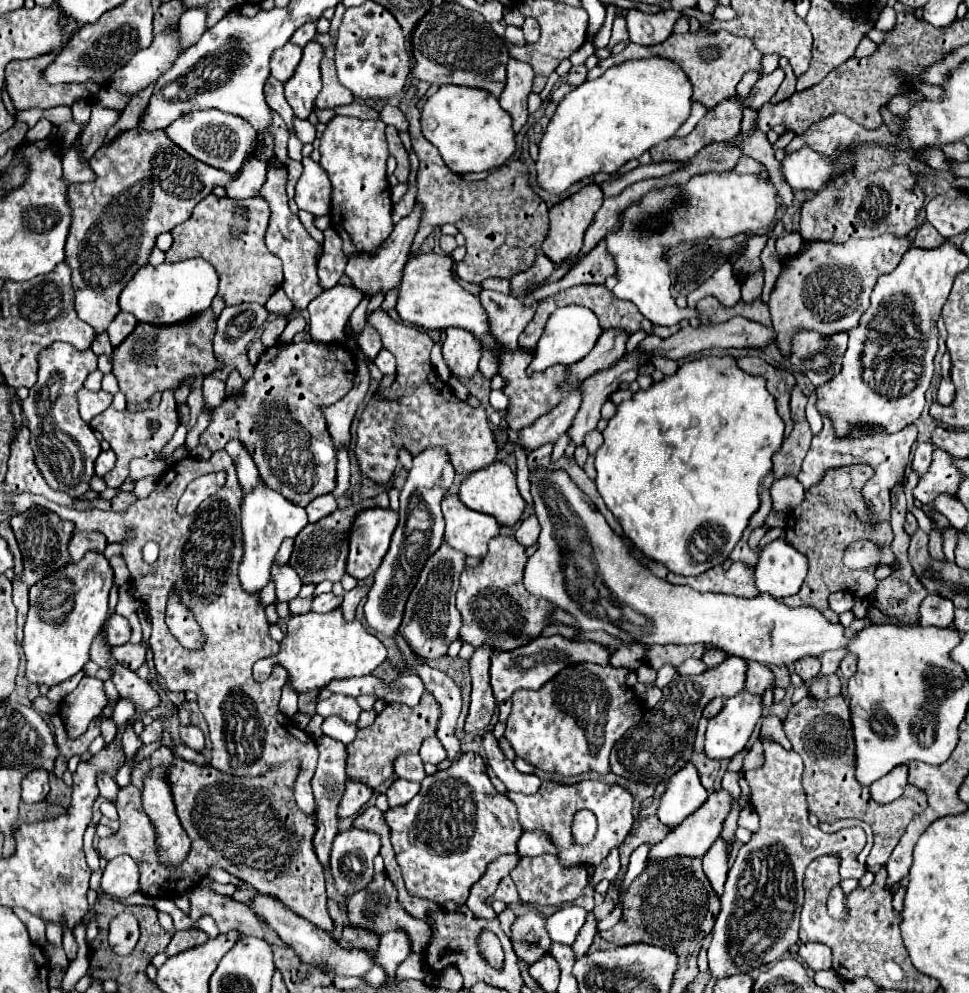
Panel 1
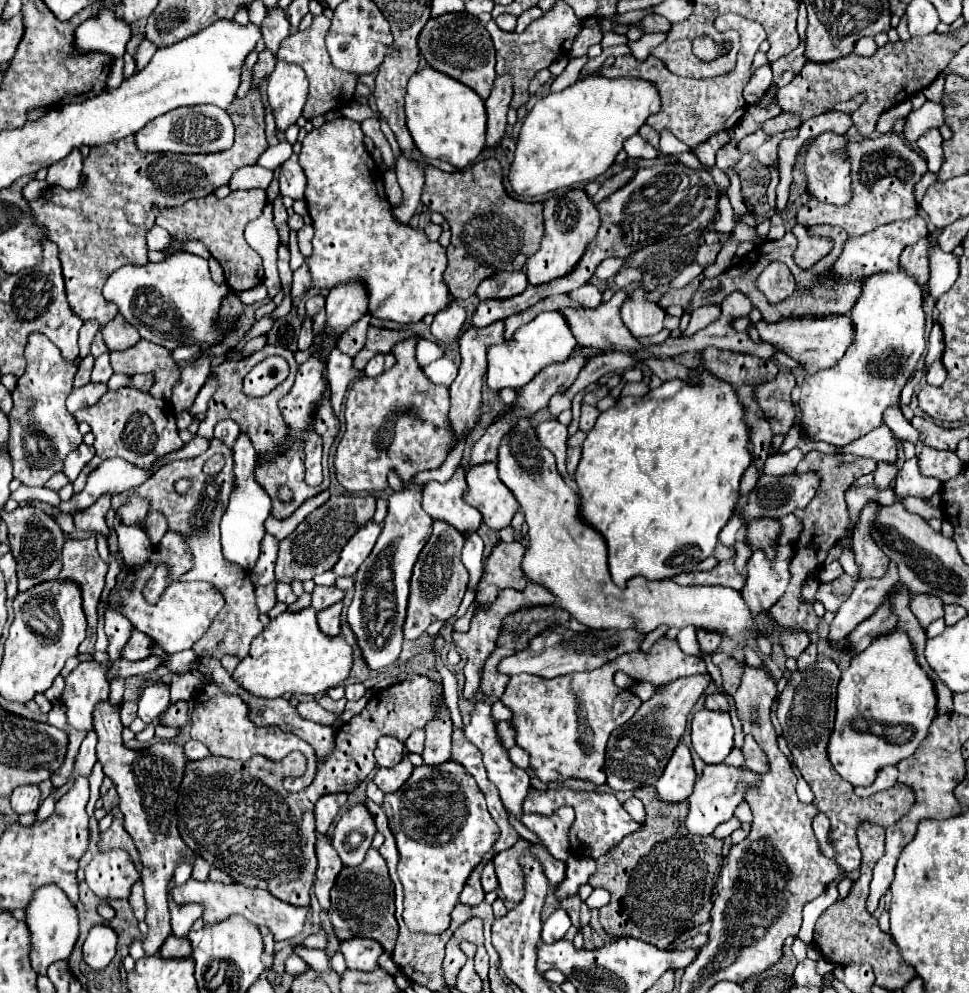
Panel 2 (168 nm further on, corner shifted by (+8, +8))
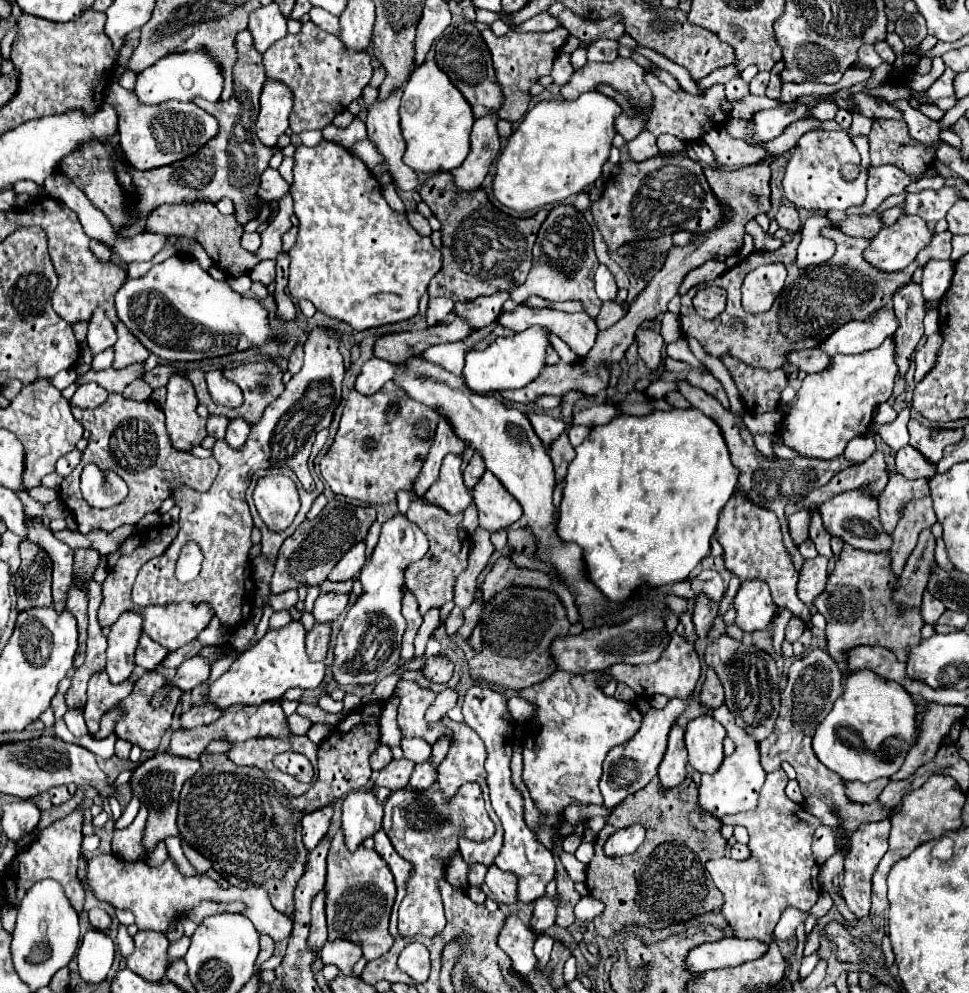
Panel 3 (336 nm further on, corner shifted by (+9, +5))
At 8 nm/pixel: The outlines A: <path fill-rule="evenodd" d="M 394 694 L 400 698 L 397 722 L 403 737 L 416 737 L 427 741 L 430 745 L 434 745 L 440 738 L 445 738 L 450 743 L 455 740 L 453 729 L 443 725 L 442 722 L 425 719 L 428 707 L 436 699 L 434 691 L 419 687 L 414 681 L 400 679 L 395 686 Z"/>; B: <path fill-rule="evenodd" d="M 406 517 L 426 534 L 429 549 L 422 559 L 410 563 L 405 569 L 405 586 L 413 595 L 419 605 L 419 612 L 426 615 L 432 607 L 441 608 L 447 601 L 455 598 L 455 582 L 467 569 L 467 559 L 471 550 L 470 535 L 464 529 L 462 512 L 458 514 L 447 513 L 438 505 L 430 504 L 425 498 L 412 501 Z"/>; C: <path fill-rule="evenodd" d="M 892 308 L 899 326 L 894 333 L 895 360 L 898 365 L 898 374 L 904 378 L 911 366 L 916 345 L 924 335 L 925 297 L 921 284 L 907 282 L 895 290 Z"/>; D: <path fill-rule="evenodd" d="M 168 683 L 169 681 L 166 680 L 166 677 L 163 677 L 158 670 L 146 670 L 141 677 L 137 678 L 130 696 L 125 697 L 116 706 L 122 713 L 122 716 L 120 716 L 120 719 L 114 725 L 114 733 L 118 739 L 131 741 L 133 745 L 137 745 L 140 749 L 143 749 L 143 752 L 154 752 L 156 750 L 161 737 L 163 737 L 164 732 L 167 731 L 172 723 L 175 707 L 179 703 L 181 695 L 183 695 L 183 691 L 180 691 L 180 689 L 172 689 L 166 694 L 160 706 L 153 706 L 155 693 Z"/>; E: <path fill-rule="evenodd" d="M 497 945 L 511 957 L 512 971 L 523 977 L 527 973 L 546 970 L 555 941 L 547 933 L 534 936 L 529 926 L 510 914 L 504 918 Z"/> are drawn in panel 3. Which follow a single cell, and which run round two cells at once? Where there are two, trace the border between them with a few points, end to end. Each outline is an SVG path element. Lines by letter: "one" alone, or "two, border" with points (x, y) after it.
A: one
B: one
C: one
D: one
E: two, border (536, 937), (532, 945), (532, 952), (536, 958), (536, 970)

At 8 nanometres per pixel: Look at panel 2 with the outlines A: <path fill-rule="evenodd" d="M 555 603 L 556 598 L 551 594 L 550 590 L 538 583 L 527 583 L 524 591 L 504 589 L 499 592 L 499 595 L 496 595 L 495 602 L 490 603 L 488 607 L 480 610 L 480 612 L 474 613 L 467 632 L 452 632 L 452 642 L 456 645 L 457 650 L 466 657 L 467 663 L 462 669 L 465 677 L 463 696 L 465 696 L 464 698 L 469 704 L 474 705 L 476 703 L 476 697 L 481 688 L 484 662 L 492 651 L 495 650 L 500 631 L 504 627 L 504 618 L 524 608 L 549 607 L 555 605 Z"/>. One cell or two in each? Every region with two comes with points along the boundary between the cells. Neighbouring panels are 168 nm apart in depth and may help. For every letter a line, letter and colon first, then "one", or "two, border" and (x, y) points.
A: one

